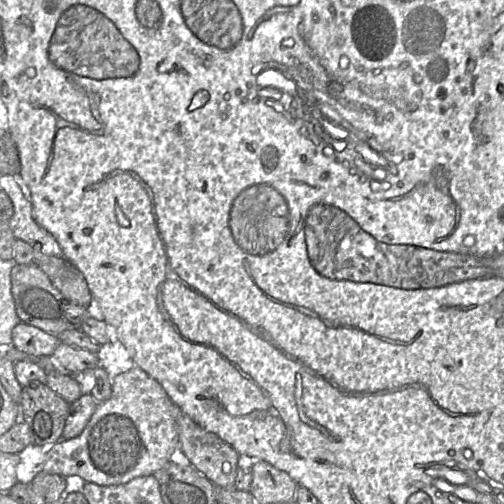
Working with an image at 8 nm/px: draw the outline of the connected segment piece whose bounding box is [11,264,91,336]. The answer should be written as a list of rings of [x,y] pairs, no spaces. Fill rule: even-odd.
[[[33,264],[13,266],[11,289],[20,320],[56,336],[66,330],[80,329],[84,319],[91,313],[87,308],[66,299],[41,268]]]

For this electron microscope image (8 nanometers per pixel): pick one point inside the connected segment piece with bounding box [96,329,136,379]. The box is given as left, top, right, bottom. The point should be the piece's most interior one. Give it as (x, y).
(113, 356)

